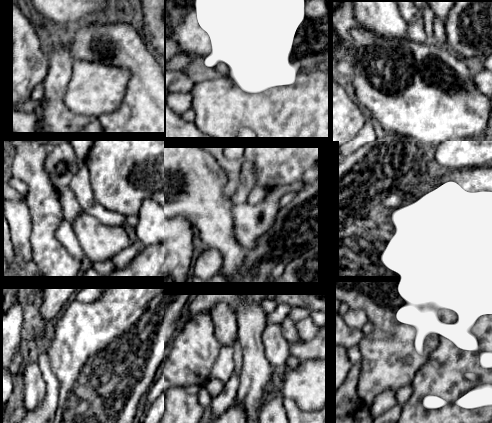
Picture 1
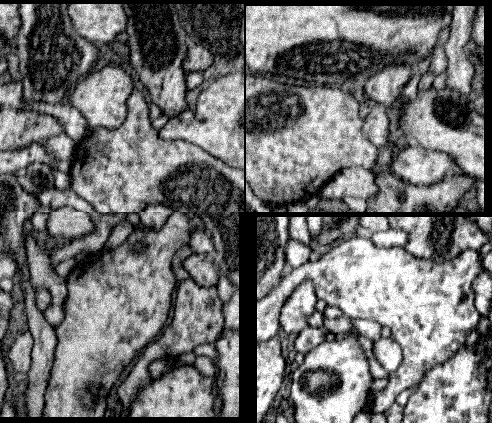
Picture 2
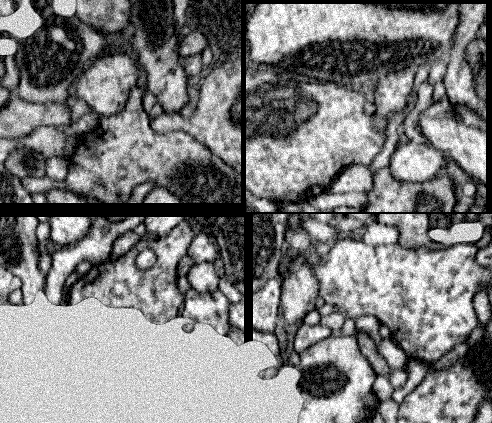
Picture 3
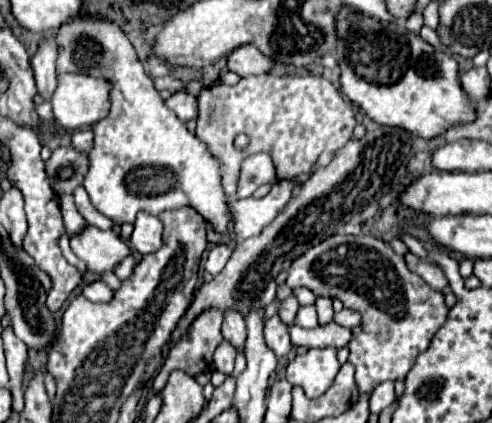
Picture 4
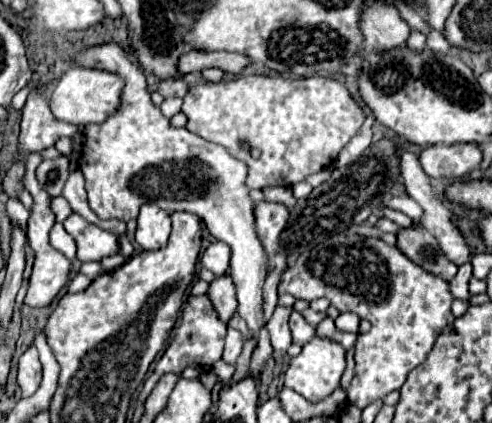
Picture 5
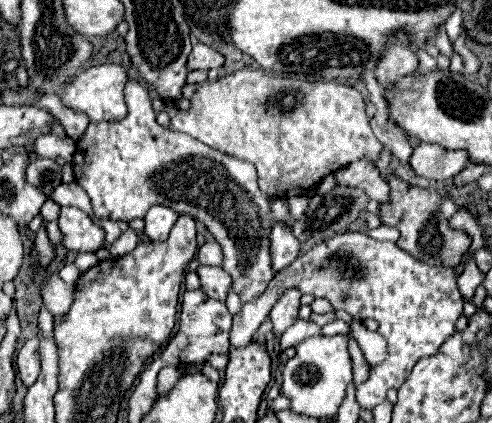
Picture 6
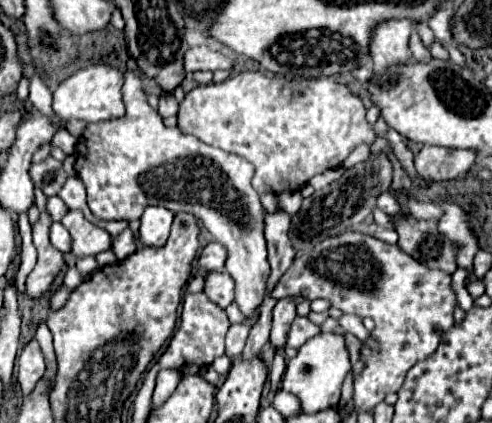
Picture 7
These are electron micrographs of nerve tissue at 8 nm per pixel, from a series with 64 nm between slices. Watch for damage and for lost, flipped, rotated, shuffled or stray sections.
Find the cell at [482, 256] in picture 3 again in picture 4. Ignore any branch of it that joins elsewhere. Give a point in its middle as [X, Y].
[491, 272]

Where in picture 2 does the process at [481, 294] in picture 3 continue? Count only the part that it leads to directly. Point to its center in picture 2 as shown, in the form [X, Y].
[484, 288]

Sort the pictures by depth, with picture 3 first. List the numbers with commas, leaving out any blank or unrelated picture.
3, 2, 6, 7, 5, 1, 4

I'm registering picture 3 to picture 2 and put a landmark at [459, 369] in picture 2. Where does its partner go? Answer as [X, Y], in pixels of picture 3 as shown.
[454, 366]

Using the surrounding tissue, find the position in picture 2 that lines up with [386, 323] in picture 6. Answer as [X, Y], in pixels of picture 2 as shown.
[397, 328]

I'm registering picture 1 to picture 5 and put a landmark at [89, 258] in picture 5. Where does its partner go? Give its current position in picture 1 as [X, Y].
[92, 251]

